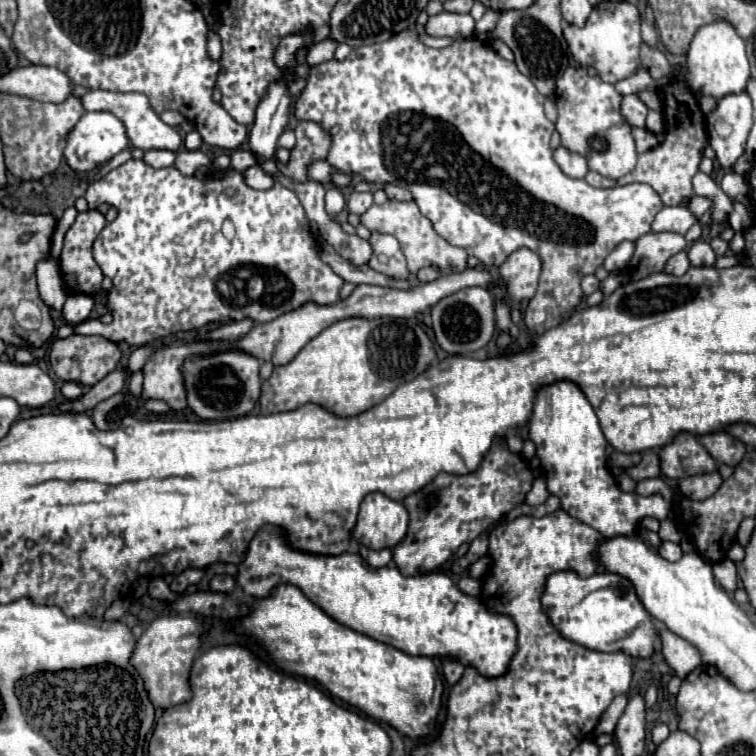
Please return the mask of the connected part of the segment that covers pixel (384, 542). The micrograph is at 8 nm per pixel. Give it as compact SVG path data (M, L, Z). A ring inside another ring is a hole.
M373 492L361 502L353 536L371 550L383 550L395 548L407 534L407 528L409 514L405 506L381 492Z

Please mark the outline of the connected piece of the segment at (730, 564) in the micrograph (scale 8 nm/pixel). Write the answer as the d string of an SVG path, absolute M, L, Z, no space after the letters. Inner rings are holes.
M725 558L721 562L715 562L713 564L713 574L715 574L715 580L721 588L725 588L727 592L735 592L737 590L737 568L735 568L735 562Z

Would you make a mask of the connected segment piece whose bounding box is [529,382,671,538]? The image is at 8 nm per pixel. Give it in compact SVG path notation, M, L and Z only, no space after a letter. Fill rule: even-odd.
M555 382L539 390L535 398L533 416L529 420L529 440L537 448L537 458L541 460L543 478L547 490L561 500L561 508L581 520L583 524L595 528L605 538L613 536L635 536L637 524L645 518L667 518L671 504L659 494L639 496L625 494L613 474L607 468L607 440L599 432L599 420L583 396L583 392L573 382Z

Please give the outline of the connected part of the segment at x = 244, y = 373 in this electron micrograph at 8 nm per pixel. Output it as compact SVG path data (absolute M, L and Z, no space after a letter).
M229 350L207 358L191 356L183 366L183 374L187 402L191 410L203 420L233 420L247 416L255 408L255 402L261 394L259 360L237 350Z

